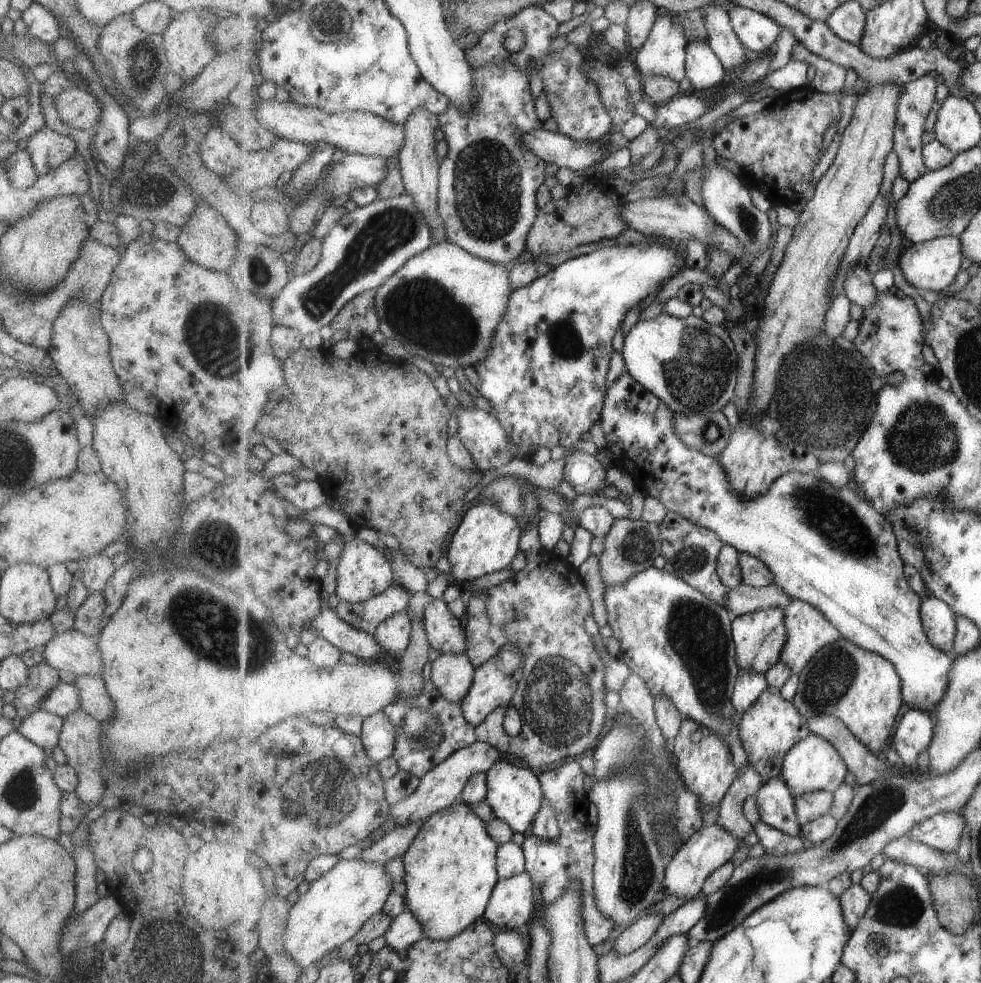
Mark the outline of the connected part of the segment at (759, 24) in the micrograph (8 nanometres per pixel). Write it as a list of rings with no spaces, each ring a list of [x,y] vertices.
[[[738,6],[730,14],[737,36],[743,44],[759,53],[775,47],[782,26],[766,14]]]

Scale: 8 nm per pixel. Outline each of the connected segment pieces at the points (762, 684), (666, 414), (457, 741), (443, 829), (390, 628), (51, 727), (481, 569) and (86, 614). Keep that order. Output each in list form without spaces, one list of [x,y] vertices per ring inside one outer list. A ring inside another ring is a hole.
[[[740,669],[734,692],[734,705],[743,715],[759,700],[767,690],[766,674]]]
[[[627,370],[619,379],[609,387],[607,396],[602,410],[601,424],[607,442],[607,448],[611,449],[617,460],[617,466],[624,469],[635,480],[636,488],[643,489],[652,497],[658,498],[667,506],[670,511],[682,514],[687,520],[698,524],[699,526],[709,528],[716,532],[725,545],[731,545],[742,553],[747,551],[749,554],[758,556],[775,575],[774,582],[792,599],[801,599],[815,605],[832,623],[841,631],[843,637],[856,645],[870,650],[871,652],[880,654],[883,658],[890,660],[898,670],[899,676],[902,678],[902,695],[905,702],[910,708],[921,709],[929,713],[929,708],[933,708],[935,704],[941,704],[943,695],[946,695],[947,687],[950,686],[950,672],[953,670],[957,657],[954,654],[943,652],[932,644],[930,638],[926,635],[925,627],[922,624],[922,602],[921,595],[918,595],[914,588],[911,588],[905,572],[905,560],[901,556],[898,545],[898,536],[894,531],[894,525],[886,519],[878,509],[876,509],[860,490],[852,485],[837,487],[833,483],[827,482],[815,473],[788,472],[778,478],[767,494],[751,499],[749,497],[741,497],[735,490],[734,485],[727,476],[726,469],[722,466],[719,457],[712,457],[688,447],[682,438],[675,432],[675,413],[668,407],[668,404],[659,398],[655,393],[649,392],[634,376]]]
[[[432,679],[423,680],[420,694],[408,699],[399,696],[383,710],[387,713],[398,729],[396,749],[392,754],[397,760],[400,770],[406,770],[422,779],[431,769],[441,764],[454,752],[473,744],[478,740],[476,728],[466,719],[461,703],[447,700],[446,696],[436,687]],[[435,704],[445,704],[439,714],[434,716],[427,708],[435,708]]]
[[[465,801],[455,802],[427,818],[403,856],[406,873],[402,886],[406,904],[421,921],[427,937],[449,940],[483,919],[492,892],[500,881],[499,847],[489,834],[486,822]]]
[[[397,613],[384,620],[374,632],[384,650],[400,656],[412,637],[412,620],[408,613]]]
[[[35,709],[21,719],[15,731],[43,750],[52,750],[57,744],[61,725],[61,717]]]
[[[479,502],[469,508],[448,546],[447,558],[451,564],[451,575],[459,582],[459,586],[462,587],[465,581],[474,581],[509,567],[509,564],[515,560],[515,556],[519,554],[523,531],[523,523],[495,505]]]
[[[95,591],[86,596],[86,599],[74,612],[72,628],[91,638],[97,638],[106,620],[104,608],[106,602],[102,592]]]

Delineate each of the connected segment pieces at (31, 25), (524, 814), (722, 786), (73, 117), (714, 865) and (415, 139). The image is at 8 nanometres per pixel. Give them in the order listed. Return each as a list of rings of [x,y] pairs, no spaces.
[[[33,1],[23,12],[22,21],[26,24],[29,36],[51,44],[61,38],[58,20],[44,6]]]
[[[503,756],[488,772],[487,786],[486,798],[495,818],[508,822],[515,832],[526,836],[531,831],[535,817],[542,810],[542,804],[545,802],[539,772],[529,766],[519,768],[511,764],[509,757]]]
[[[684,719],[679,734],[670,744],[671,752],[677,759],[678,771],[682,773],[687,788],[701,797],[703,815],[711,812],[713,808],[719,808],[727,791],[738,778],[737,766],[733,764],[733,756],[727,745],[718,733],[689,719]]]
[[[82,86],[61,91],[53,98],[60,120],[68,128],[91,132],[100,117],[98,100]]]
[[[717,824],[705,825],[694,832],[667,863],[664,896],[673,895],[679,898],[694,899],[699,892],[702,892],[707,878],[733,858],[733,854],[737,852],[741,843],[742,840],[739,837]]]
[[[423,107],[415,109],[415,112],[407,118],[404,124],[406,128],[406,143],[399,154],[401,174],[409,193],[422,210],[426,220],[430,222],[433,232],[437,233],[438,239],[447,240],[446,226],[443,217],[439,214],[438,192],[440,189],[440,168],[439,158],[435,154],[435,128],[440,126],[439,117]]]

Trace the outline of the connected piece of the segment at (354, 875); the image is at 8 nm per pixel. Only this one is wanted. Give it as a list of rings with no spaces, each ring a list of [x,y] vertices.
[[[360,856],[340,859],[290,908],[283,946],[302,967],[324,963],[337,948],[353,939],[372,916],[382,912],[395,889],[386,866],[364,861]]]

